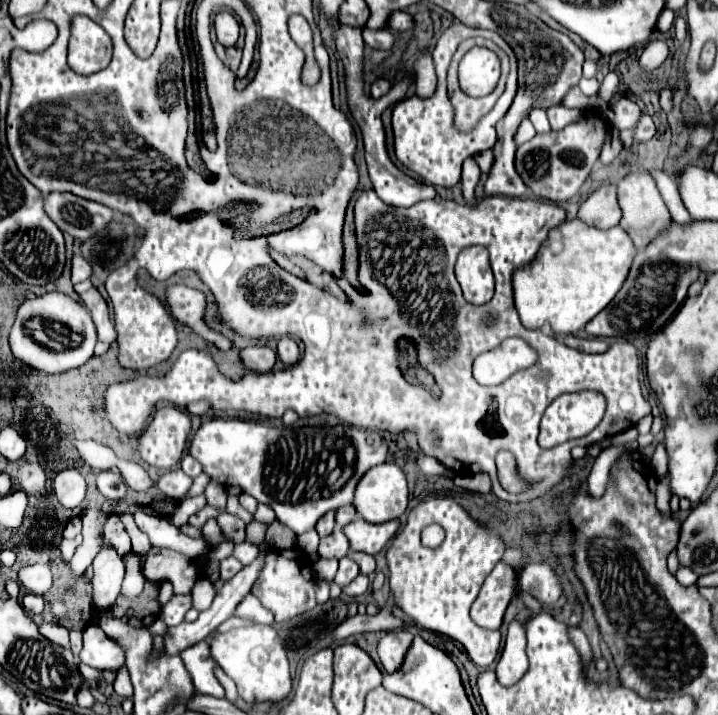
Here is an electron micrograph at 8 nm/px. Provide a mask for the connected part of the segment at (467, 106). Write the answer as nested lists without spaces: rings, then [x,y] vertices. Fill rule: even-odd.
[[[472,37],[472,39],[466,39],[464,43],[461,43],[454,53],[452,61],[450,63],[447,73],[447,88],[448,97],[450,97],[450,103],[456,111],[454,115],[454,123],[456,123],[456,129],[458,131],[472,131],[472,127],[476,127],[476,123],[494,107],[496,99],[502,95],[504,91],[504,85],[506,85],[506,77],[508,77],[508,55],[492,41],[488,39],[482,39],[482,37]],[[474,45],[482,45],[482,47],[488,47],[492,51],[498,53],[500,61],[502,61],[502,77],[500,77],[500,83],[496,87],[496,91],[492,91],[488,97],[480,97],[480,99],[474,99],[474,97],[468,97],[460,85],[458,85],[458,65],[462,59],[462,55],[474,47]]]

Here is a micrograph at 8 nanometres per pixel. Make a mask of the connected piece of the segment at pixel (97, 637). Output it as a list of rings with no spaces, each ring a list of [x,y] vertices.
[[[88,625],[84,629],[84,649],[80,661],[94,669],[118,669],[124,665],[124,649],[116,639],[108,637],[100,625]]]

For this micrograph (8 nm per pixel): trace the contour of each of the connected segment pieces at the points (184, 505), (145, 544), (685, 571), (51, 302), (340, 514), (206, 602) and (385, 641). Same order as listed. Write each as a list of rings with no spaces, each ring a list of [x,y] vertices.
[[[204,495],[184,499],[184,501],[174,509],[174,513],[166,517],[166,521],[170,521],[170,523],[176,525],[176,527],[182,527],[182,525],[188,523],[188,517],[194,515],[196,511],[200,511],[202,507],[206,507],[206,497],[204,497]]]
[[[120,515],[120,519],[122,519],[122,523],[124,523],[124,527],[126,527],[126,531],[128,531],[130,539],[132,539],[132,551],[134,551],[136,555],[146,555],[152,545],[150,545],[150,541],[146,539],[146,535],[136,527],[132,515]]]
[[[678,567],[676,579],[678,579],[678,583],[680,583],[680,585],[684,585],[684,587],[690,587],[690,585],[694,585],[694,583],[696,583],[698,575],[696,575],[694,571],[690,571],[688,567]]]
[[[50,291],[40,297],[26,299],[16,313],[16,321],[10,329],[10,349],[14,359],[34,371],[66,373],[84,365],[94,355],[96,329],[88,311],[60,291]]]
[[[344,505],[344,507],[336,509],[336,523],[338,525],[344,527],[344,525],[348,525],[354,519],[356,519],[356,509],[352,505]]]
[[[198,579],[196,581],[196,585],[194,585],[194,589],[192,589],[192,606],[199,613],[207,610],[216,595],[215,588],[208,579]]]
[[[390,631],[388,635],[384,635],[380,639],[378,655],[382,659],[386,673],[400,669],[400,663],[404,661],[404,655],[408,653],[412,639],[414,639],[414,635],[410,631]]]

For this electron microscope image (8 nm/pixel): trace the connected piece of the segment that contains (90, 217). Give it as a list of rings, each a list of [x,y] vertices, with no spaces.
[[[50,193],[44,197],[46,215],[74,239],[86,241],[102,231],[112,219],[112,209],[102,203],[82,199],[74,193]]]

